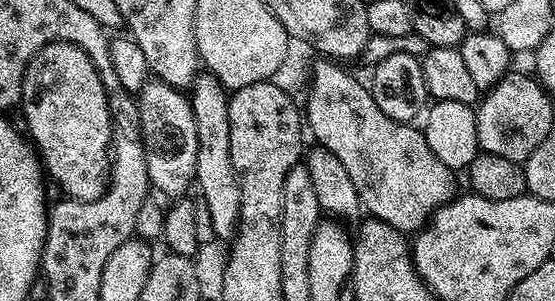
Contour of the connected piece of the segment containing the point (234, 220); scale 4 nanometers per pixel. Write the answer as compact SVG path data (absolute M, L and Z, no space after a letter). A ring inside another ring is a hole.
M206 71L197 74L190 87L189 103L194 113L195 132L198 133L198 153L195 154L195 184L200 189L199 198L210 209L210 225L214 225L216 239L231 240L240 220L240 182L230 159L229 94L227 88Z

